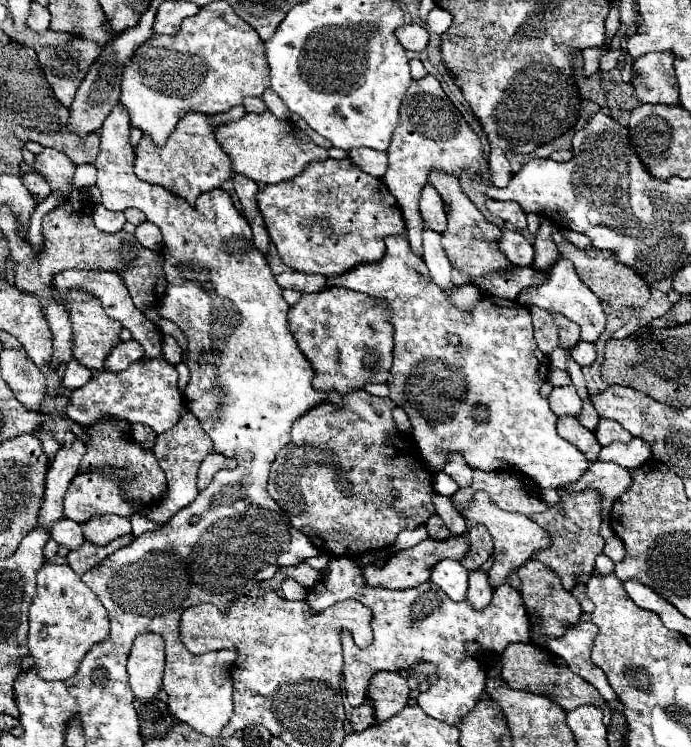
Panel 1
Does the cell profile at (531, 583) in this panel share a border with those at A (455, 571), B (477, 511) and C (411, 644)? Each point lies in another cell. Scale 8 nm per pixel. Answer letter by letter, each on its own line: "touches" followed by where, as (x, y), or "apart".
A: apart
B: touches (523, 564)
C: touches (522, 602)

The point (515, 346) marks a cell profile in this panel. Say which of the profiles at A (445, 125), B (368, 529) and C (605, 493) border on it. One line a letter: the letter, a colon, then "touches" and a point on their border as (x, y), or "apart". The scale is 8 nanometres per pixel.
A: touches (411, 248)
B: touches (421, 455)
C: touches (571, 482)

